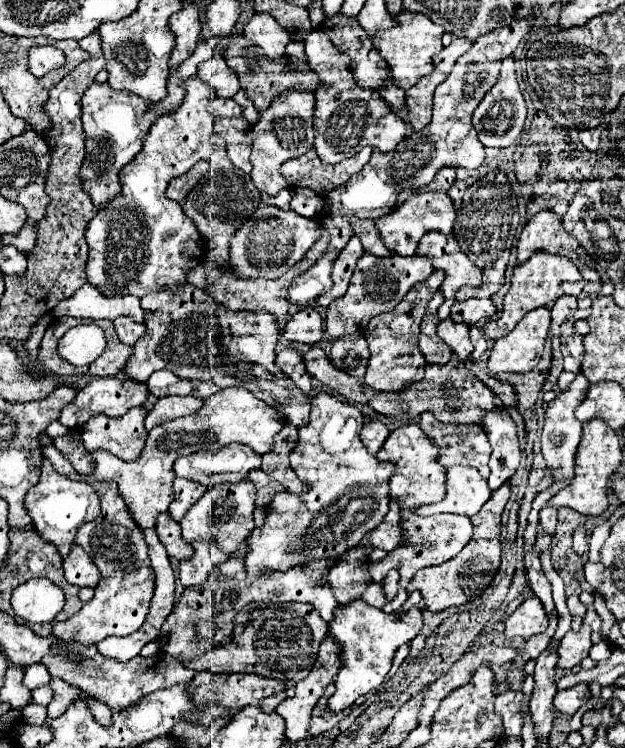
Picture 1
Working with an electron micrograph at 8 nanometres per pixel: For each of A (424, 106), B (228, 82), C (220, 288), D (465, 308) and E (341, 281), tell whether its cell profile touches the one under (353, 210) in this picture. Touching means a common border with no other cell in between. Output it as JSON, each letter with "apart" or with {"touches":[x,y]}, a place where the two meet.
{"A":{"touches":[433,105]},"B":"apart","C":{"touches":[311,265]},"D":"apart","E":{"touches":[332,268]}}

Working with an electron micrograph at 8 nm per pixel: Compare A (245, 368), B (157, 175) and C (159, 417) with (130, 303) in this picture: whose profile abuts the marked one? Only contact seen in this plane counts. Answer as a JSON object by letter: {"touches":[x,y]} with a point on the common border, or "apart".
{"A":{"touches":[143,309]},"B":{"touches":[111,296]},"C":"apart"}

